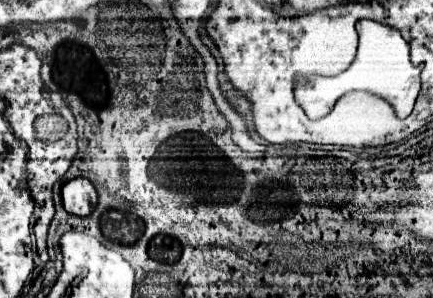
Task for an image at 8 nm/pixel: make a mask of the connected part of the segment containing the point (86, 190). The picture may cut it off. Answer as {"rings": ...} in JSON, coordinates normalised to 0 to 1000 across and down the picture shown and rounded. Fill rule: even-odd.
{"rings":[[[180,594],[148,614],[143,674],[148,674],[148,701],[162,721],[194,728],[194,721],[208,721],[208,708],[222,695],[226,654],[222,654],[217,621],[203,601]]]}

